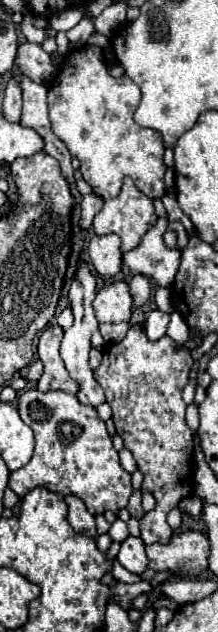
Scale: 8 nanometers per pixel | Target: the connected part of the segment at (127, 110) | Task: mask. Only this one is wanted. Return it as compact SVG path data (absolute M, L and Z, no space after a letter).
M84 45L74 49L64 55L64 61L70 63L70 67L58 69L50 83L48 109L52 131L64 141L68 151L78 157L84 181L104 199L112 199L120 193L124 177L130 177L146 197L162 197L166 193L164 143L160 133L144 129L132 119L140 103L138 85L128 77L114 79L108 73L102 61L102 49L98 47Z

